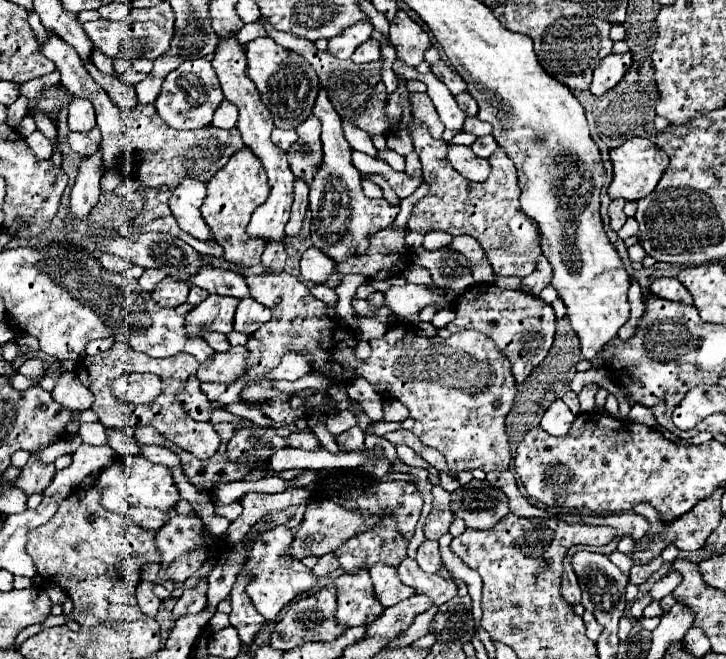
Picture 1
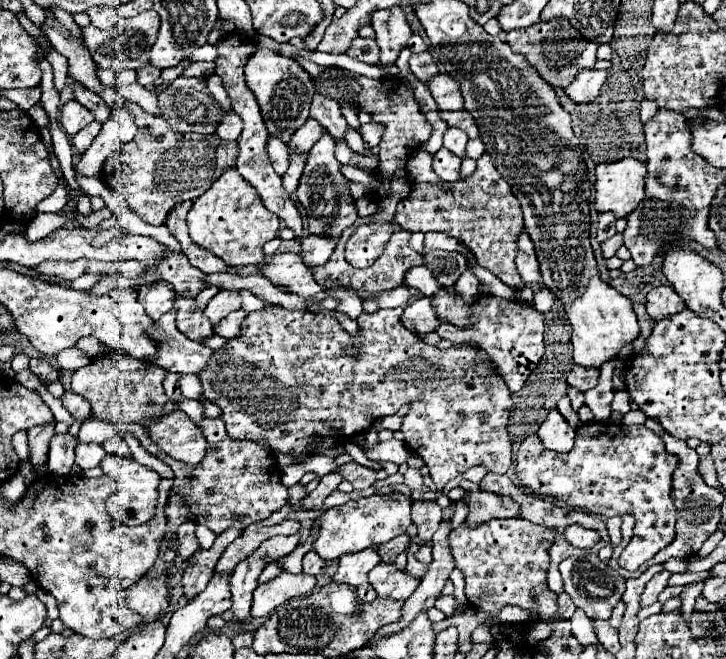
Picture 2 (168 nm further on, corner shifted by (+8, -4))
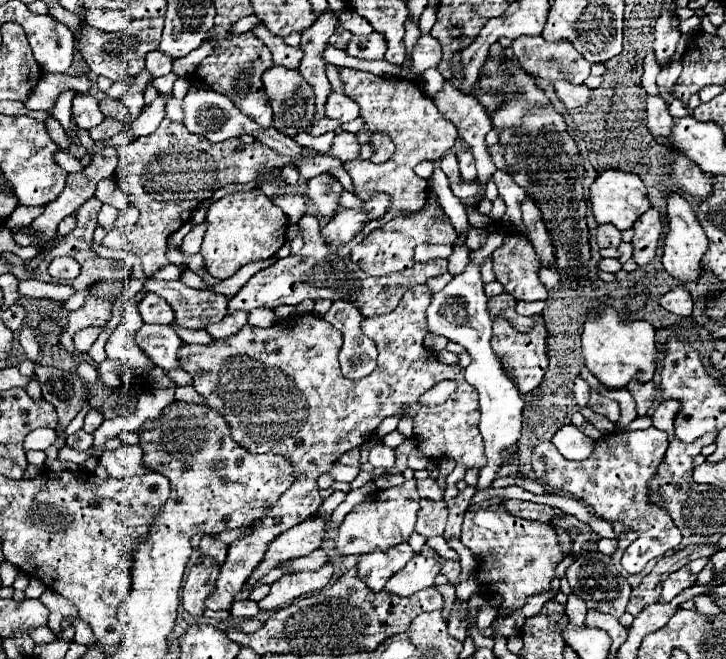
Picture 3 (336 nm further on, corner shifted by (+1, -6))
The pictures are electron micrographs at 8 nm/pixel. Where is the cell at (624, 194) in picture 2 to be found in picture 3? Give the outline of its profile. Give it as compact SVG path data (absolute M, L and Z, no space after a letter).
M604 170L590 186L590 202L592 214L598 224L612 224L618 230L628 230L634 222L650 208L650 200L646 196L646 186L636 174L620 172L620 170Z

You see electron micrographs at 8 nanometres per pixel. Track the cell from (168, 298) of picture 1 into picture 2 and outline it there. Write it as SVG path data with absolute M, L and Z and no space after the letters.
M155 282L149 286L141 286L137 300L145 306L145 312L153 320L159 320L173 306L175 290L167 282Z

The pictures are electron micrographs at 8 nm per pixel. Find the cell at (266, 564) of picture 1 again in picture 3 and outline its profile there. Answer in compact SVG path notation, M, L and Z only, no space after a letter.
M326 562L318 570L306 570L306 572L294 572L294 574L284 574L280 580L272 584L270 594L258 602L260 610L278 610L282 606L288 606L294 598L322 590L334 574L334 568L330 562Z

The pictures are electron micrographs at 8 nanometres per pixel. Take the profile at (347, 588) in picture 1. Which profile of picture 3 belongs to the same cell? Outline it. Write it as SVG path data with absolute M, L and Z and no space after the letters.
M398 544L392 546L386 552L370 552L370 554L362 554L358 560L360 566L360 578L372 588L372 590L382 590L384 584L388 582L390 576L394 576L396 572L400 572L406 562L414 556L414 550L410 550L410 546Z

